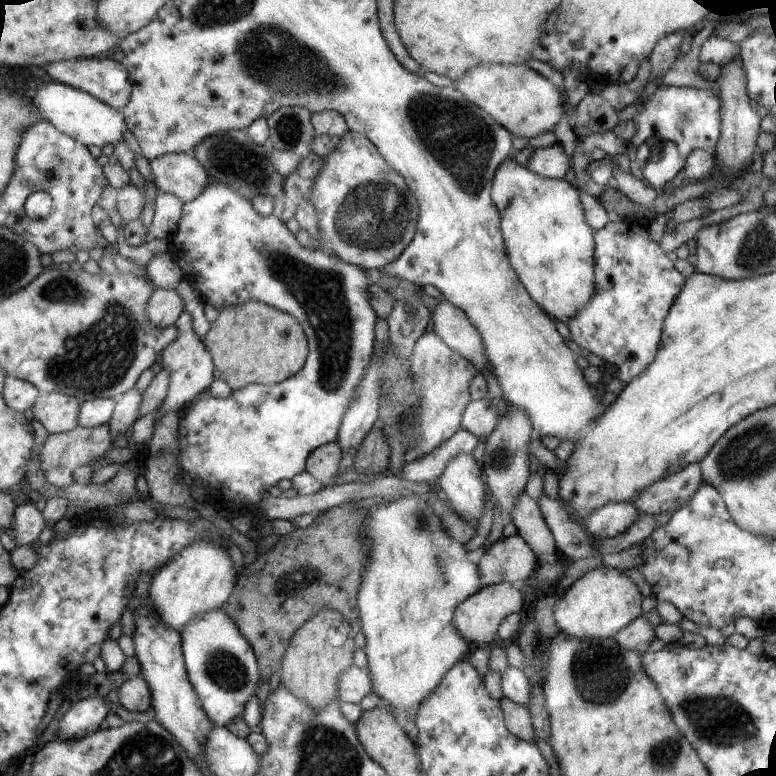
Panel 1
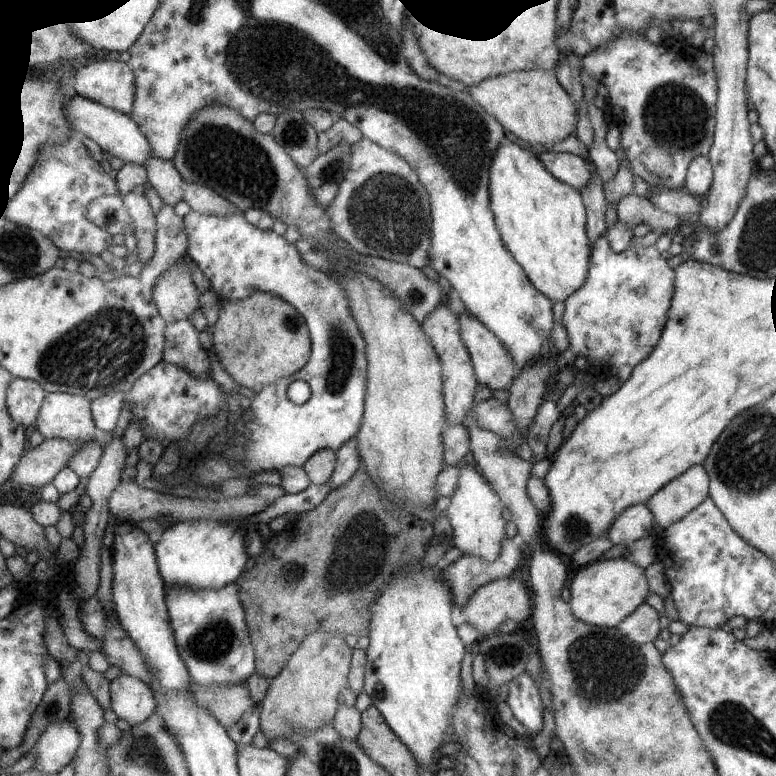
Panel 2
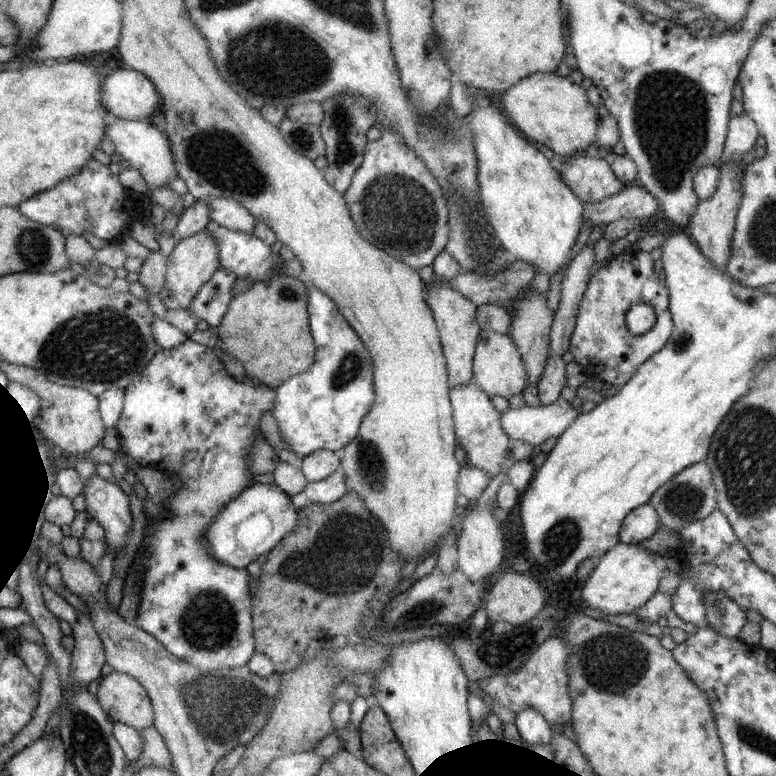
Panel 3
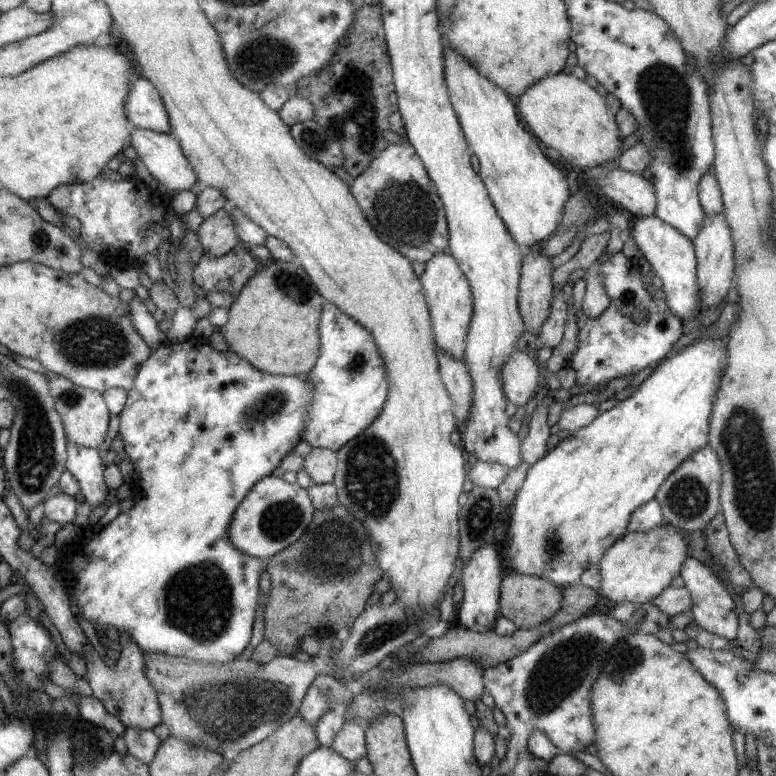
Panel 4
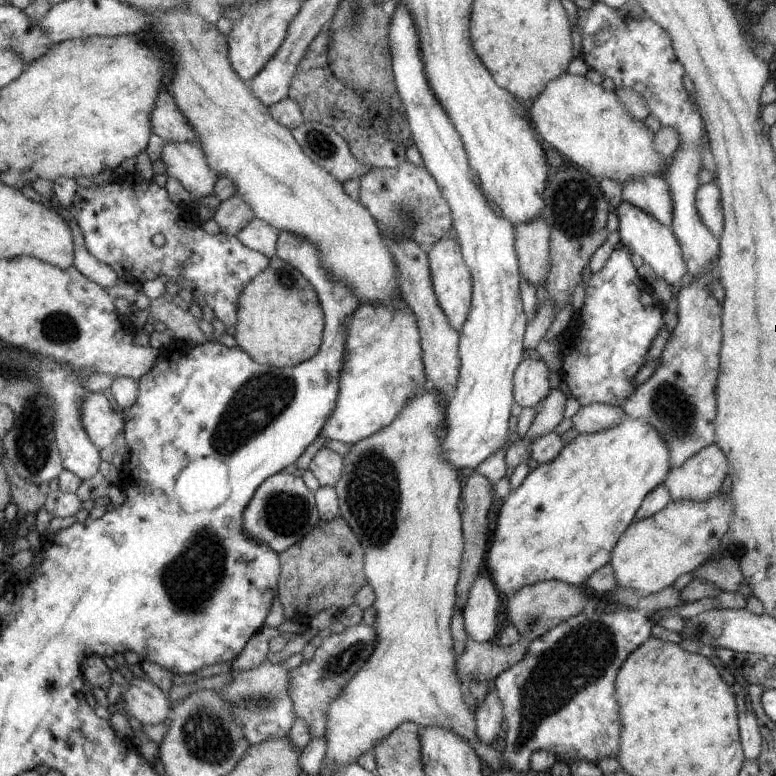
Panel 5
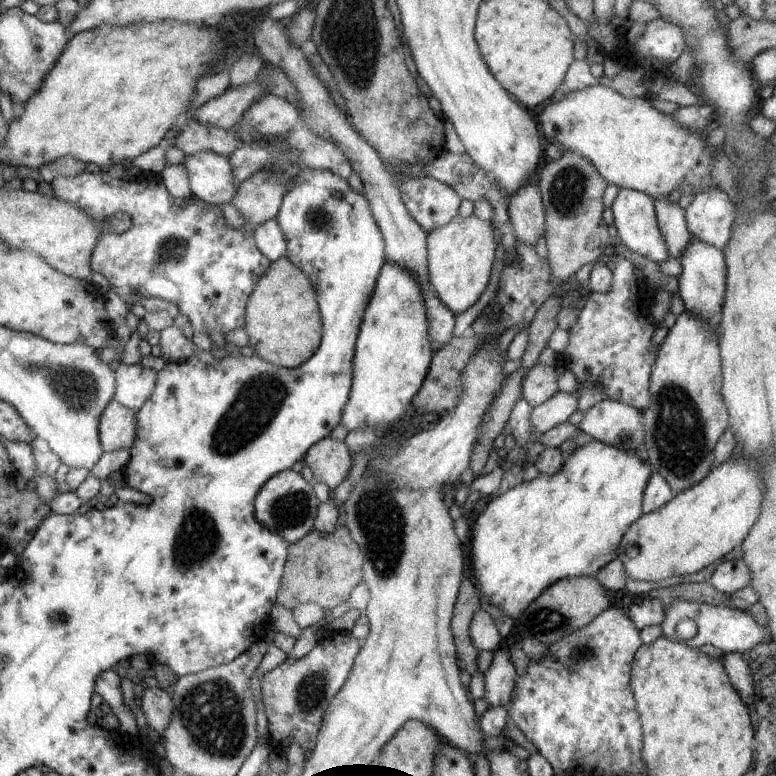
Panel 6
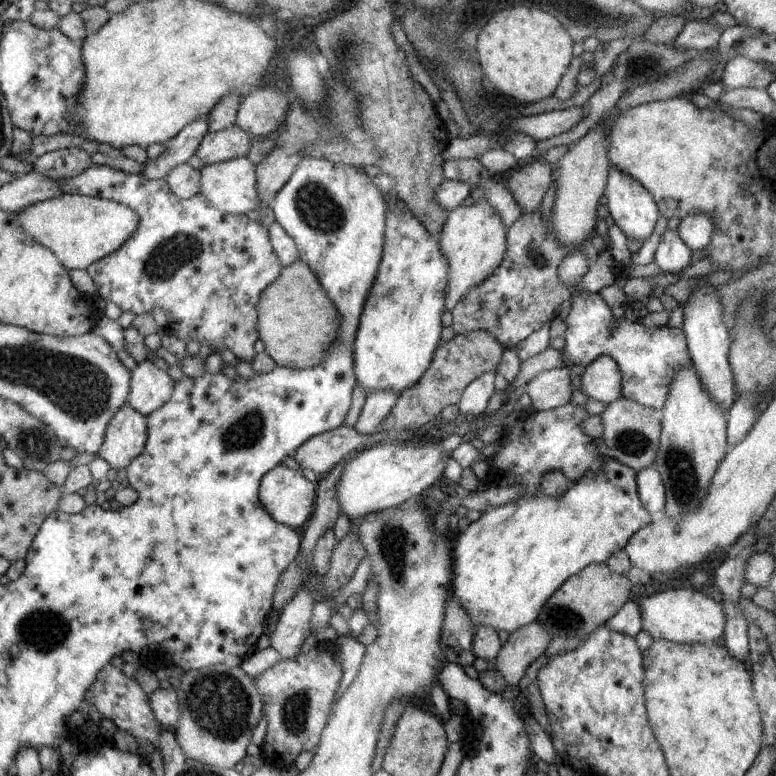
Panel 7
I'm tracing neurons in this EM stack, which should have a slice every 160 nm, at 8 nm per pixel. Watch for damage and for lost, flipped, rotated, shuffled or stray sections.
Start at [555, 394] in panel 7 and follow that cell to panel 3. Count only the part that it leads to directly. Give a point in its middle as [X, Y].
[500, 370]

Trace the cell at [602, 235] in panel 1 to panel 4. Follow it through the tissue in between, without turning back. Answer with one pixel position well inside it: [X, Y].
[614, 345]

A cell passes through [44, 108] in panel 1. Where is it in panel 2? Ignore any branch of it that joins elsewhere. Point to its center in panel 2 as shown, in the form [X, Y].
[115, 132]

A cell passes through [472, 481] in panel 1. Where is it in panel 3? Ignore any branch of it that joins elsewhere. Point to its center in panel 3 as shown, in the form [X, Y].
[481, 548]

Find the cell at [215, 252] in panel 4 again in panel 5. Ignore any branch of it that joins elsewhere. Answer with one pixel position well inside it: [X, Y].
[235, 213]

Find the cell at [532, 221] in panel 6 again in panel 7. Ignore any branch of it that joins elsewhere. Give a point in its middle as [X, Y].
[529, 184]

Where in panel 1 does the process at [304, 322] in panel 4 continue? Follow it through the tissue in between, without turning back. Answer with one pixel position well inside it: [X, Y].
[254, 343]

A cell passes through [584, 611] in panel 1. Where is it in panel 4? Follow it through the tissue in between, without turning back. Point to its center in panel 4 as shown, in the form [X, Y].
[643, 564]

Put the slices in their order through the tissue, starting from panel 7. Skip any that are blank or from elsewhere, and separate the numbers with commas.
7, 6, 5, 4, 3, 2, 1

